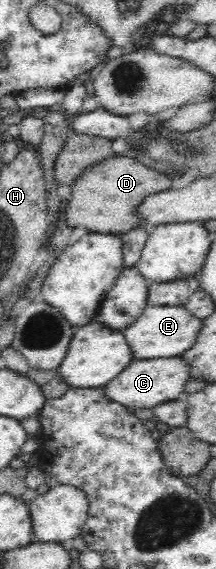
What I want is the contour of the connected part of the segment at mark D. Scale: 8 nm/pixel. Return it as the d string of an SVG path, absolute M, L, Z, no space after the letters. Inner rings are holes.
M123 155L109 156L109 158L99 163L89 166L79 174L79 178L73 182L72 196L69 201L64 202L66 224L70 228L84 227L90 233L100 233L112 235L123 235L132 229L137 229L144 224L144 220L138 216L138 207L145 201L145 198L153 194L161 193L171 189L172 177L159 173L151 167L140 163L136 159Z

